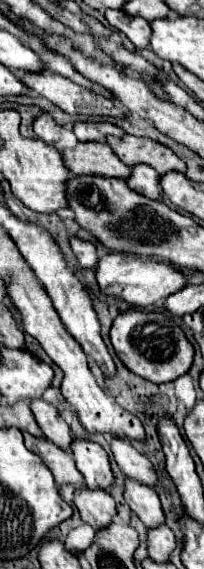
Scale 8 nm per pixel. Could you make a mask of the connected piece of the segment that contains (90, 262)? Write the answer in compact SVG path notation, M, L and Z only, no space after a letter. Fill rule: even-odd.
M71 237L71 249L79 261L81 267L87 267L87 269L95 269L97 267L97 249L91 241L83 241L79 237Z

